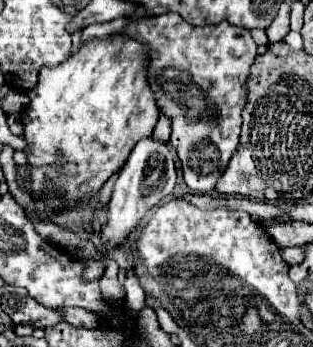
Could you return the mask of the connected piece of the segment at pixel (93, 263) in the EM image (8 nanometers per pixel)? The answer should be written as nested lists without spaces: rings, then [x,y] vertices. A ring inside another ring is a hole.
[[[90,258],[84,262],[84,278],[86,280],[94,280],[94,278],[100,278],[104,274],[104,264],[100,258]]]

